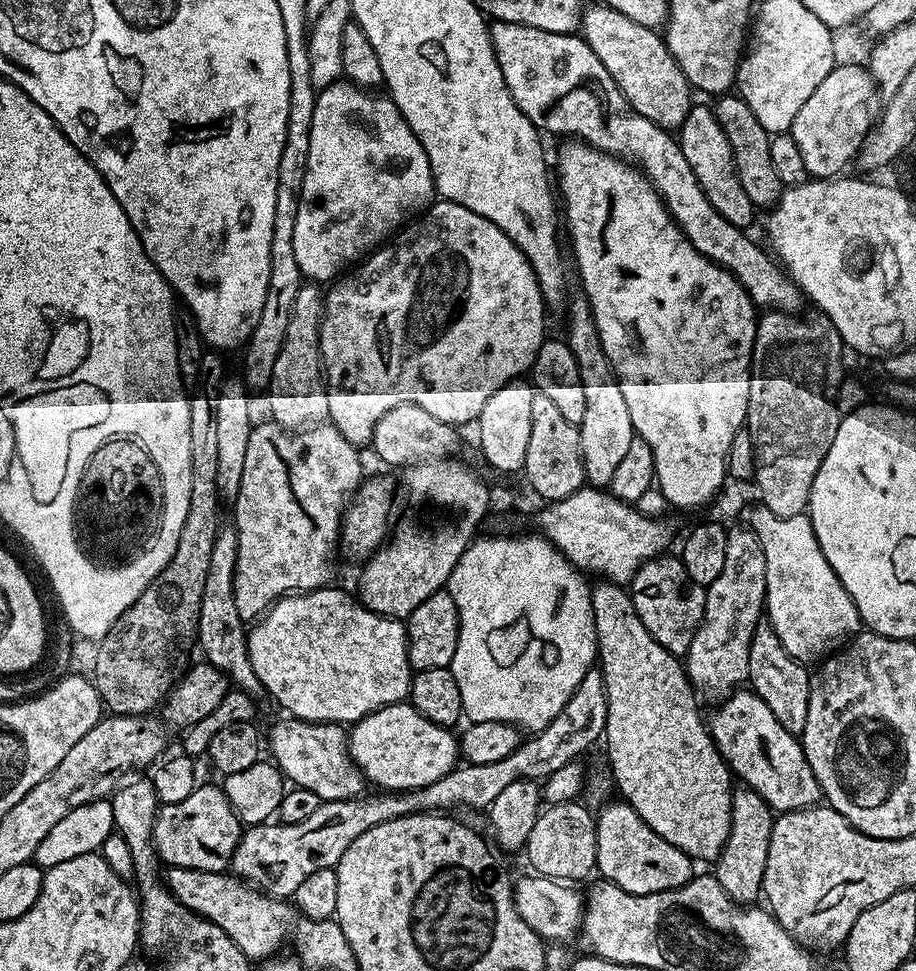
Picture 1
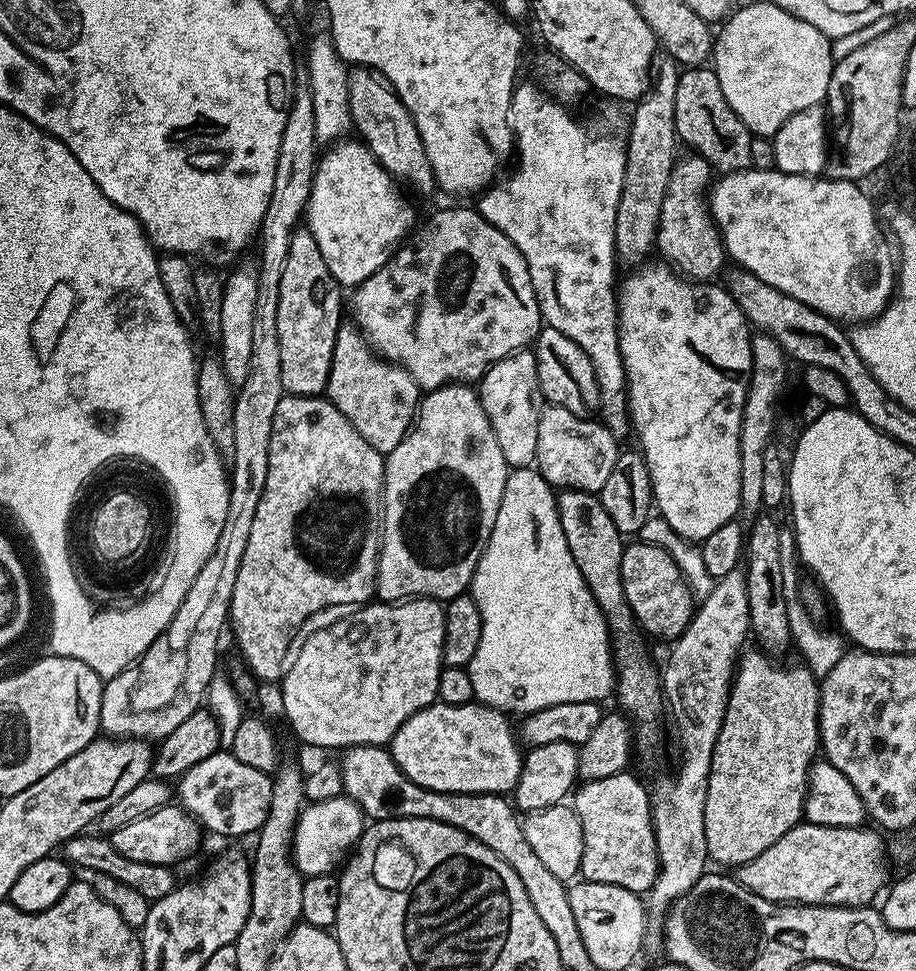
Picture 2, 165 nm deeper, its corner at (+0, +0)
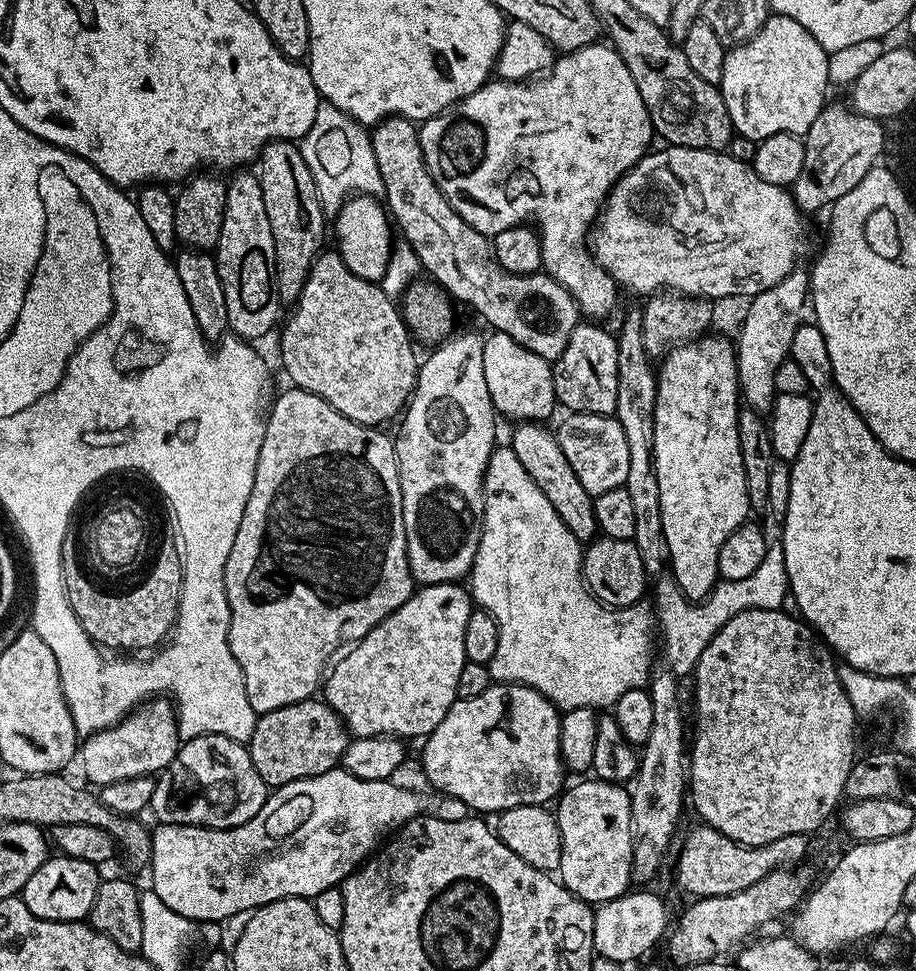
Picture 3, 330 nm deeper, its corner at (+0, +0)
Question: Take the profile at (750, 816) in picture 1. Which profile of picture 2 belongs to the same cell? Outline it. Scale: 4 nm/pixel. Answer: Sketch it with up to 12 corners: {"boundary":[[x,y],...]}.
{"boundary":[[741,655],[706,786],[713,865],[804,820],[820,686]]}

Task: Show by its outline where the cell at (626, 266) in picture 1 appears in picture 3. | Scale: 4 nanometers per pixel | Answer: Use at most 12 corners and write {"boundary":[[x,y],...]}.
{"boundary":[[731,339],[659,361],[652,468],[687,600],[749,519]]}

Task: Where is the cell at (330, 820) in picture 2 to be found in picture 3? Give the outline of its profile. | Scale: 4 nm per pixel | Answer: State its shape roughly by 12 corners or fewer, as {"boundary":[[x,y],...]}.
{"boundary":[[343,766],[275,789],[250,822],[157,823],[174,914],[225,922],[343,884],[423,812],[469,808]]}

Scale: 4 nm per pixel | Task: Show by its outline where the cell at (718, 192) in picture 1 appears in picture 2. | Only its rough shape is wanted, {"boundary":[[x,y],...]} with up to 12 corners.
{"boundary":[[695,154],[672,167],[655,251],[685,278],[725,271],[709,192]]}

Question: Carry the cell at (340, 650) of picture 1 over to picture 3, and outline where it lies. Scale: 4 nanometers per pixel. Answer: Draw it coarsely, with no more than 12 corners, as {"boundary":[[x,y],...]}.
{"boundary":[[463,583],[417,587],[322,684],[353,737],[427,738],[458,698]]}

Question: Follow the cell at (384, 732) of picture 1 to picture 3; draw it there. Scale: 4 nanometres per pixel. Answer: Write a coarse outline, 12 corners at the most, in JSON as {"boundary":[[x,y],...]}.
{"boundary":[[525,684],[457,698],[424,776],[476,814],[565,787],[556,705]]}

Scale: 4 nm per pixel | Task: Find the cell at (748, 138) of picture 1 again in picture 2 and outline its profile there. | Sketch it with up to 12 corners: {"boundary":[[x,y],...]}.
{"boundary":[[711,67],[681,71],[679,143],[717,173],[752,167],[752,131]]}

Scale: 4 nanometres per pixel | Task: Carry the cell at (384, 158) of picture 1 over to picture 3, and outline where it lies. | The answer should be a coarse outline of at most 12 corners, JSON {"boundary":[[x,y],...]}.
{"boundary":[[375,196],[344,201],[334,248],[358,278],[383,281],[394,228]]}

